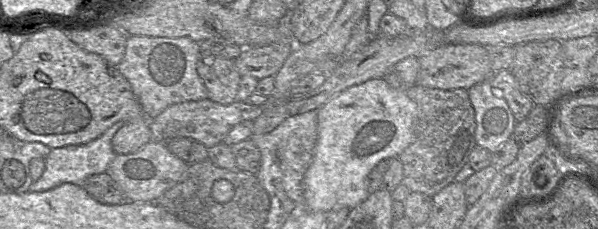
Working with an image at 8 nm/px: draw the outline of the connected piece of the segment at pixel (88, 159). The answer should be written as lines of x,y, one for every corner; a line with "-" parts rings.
118,121
96,139
82,144
51,149
45,160
45,170
39,180
32,183
31,192
43,192
65,183
81,186
92,175
104,173
117,155
112,149
112,138
125,121

